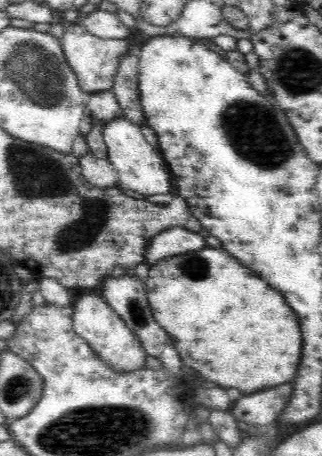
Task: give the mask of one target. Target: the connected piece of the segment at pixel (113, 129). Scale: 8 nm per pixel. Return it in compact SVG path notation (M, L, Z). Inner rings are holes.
M120 116L106 122L104 128L101 129L101 133L106 143L107 160L118 173L118 187L120 189L127 188L145 196L170 192L170 186L172 186L170 182L172 180L170 180L171 174L166 162L161 153L144 139L144 135L140 131L140 125L133 123L124 116Z

